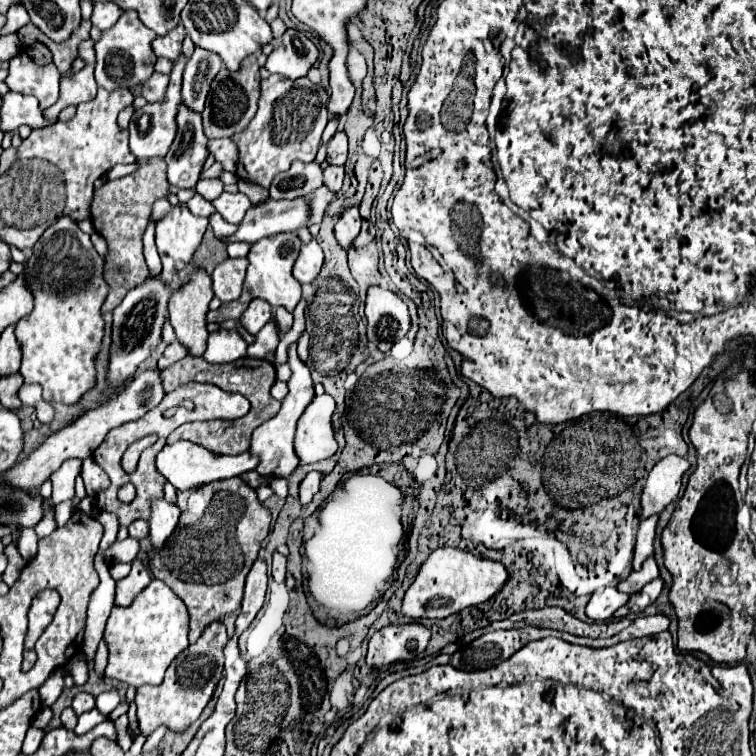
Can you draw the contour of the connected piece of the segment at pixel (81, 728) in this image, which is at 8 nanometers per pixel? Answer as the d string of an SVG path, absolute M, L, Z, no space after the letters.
M92 709L92 711L86 711L86 713L82 713L80 717L78 717L78 725L76 725L76 729L74 731L78 731L80 735L82 733L86 733L86 731L90 731L90 729L94 729L98 723L102 723L106 719L106 715L102 715L98 709Z

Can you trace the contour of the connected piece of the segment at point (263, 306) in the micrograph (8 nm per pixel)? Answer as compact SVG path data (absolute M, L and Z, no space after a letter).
M252 299L240 323L250 335L256 335L268 323L270 317L272 317L272 305L268 305L268 301L262 301L262 299Z

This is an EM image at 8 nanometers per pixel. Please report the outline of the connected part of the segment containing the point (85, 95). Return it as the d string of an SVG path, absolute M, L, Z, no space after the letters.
M86 65L82 71L78 73L64 73L62 75L62 85L60 85L60 99L56 105L44 109L44 119L48 121L48 125L58 121L58 113L68 107L68 105L78 105L84 101L90 101L96 97L98 85L94 79L94 67Z

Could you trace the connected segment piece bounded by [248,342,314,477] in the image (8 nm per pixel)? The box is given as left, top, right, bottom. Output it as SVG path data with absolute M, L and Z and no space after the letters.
M297 342L290 345L288 349L290 357L288 357L288 365L292 369L292 377L288 381L288 395L282 399L282 407L276 413L276 417L264 421L260 427L256 427L256 431L252 433L252 443L248 453L256 455L260 459L258 467L254 469L256 473L260 473L262 477L288 477L296 467L298 467L298 459L296 459L296 451L294 451L294 435L296 435L296 423L300 419L300 415L304 413L306 405L312 401L314 397L314 381L310 377L310 369L308 365L298 357Z

